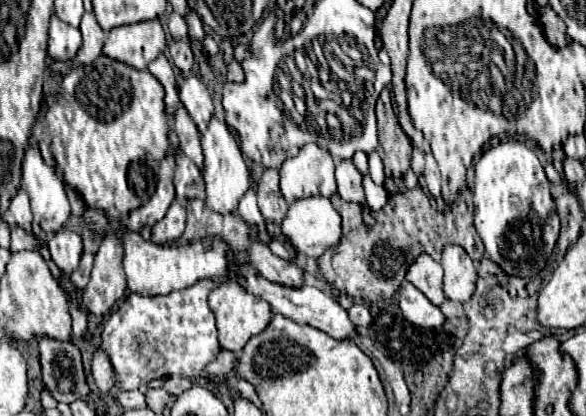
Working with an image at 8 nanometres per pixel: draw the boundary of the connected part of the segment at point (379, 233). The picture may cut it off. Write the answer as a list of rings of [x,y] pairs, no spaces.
[[[411,189],[399,195],[391,195],[387,207],[375,215],[375,227],[363,227],[361,211],[357,203],[347,203],[339,195],[331,197],[335,211],[341,215],[341,241],[329,247],[319,259],[319,271],[325,281],[363,301],[383,301],[395,295],[401,281],[405,279],[407,267],[421,255],[429,253],[435,261],[441,261],[443,247],[449,243],[461,245],[473,261],[479,261],[485,253],[483,241],[479,239],[473,225],[473,197],[471,191],[463,191],[459,199],[443,213],[431,207],[431,197],[421,189]]]

